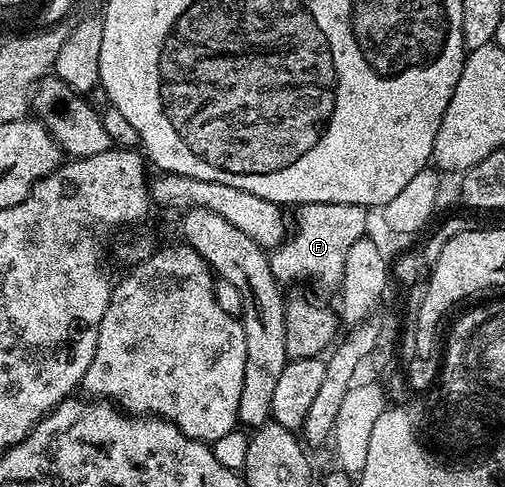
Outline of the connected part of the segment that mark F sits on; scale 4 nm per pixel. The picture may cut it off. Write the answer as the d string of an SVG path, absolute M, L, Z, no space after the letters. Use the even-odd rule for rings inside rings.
M307 202L296 207L297 223L292 223L291 233L285 241L268 255L269 267L281 284L306 278L309 282L340 283L343 264L351 244L362 241L365 234L366 207L334 202Z

